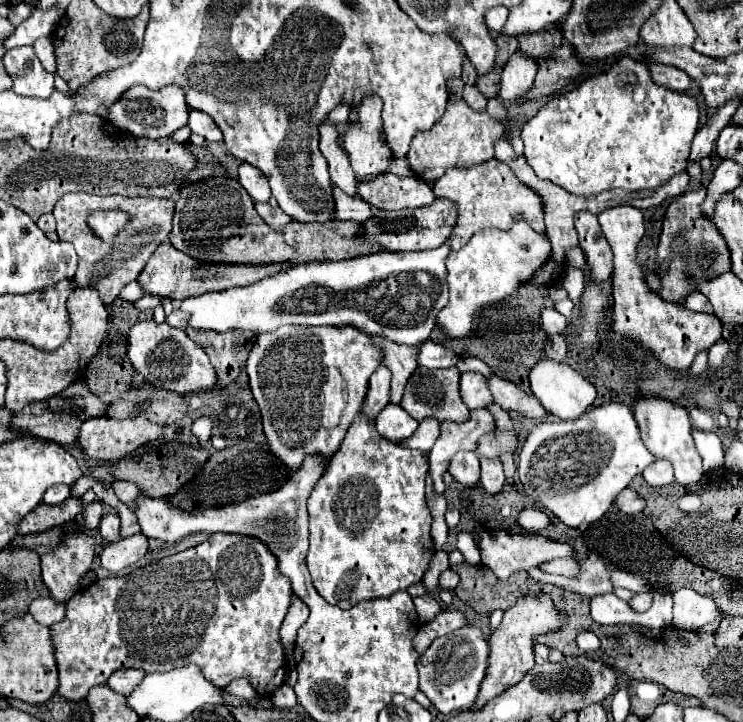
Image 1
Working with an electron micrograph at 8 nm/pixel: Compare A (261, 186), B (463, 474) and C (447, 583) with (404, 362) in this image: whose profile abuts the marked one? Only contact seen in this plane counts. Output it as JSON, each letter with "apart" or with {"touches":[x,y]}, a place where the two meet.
{"A":"apart","B":"apart","C":"apart"}

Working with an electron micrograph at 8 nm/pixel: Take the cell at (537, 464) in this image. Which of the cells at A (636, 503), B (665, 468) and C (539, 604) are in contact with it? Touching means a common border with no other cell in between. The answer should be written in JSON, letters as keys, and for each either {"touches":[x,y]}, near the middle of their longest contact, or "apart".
{"A":{"touches":[619,494]},"B":{"touches":[649,465]},"C":"apart"}

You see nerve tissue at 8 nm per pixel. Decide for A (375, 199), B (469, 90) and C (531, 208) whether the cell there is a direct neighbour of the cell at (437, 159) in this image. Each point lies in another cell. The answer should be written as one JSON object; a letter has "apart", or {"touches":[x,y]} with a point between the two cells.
{"A":{"touches":[423,180]},"B":{"touches":[471,107]},"C":{"touches":[461,167]}}

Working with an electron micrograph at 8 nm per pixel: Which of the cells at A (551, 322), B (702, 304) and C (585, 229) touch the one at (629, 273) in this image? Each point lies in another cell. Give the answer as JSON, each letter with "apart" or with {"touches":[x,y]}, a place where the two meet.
{"A":"apart","B":{"touches":[697,311]},"C":{"touches":[608,244]}}

